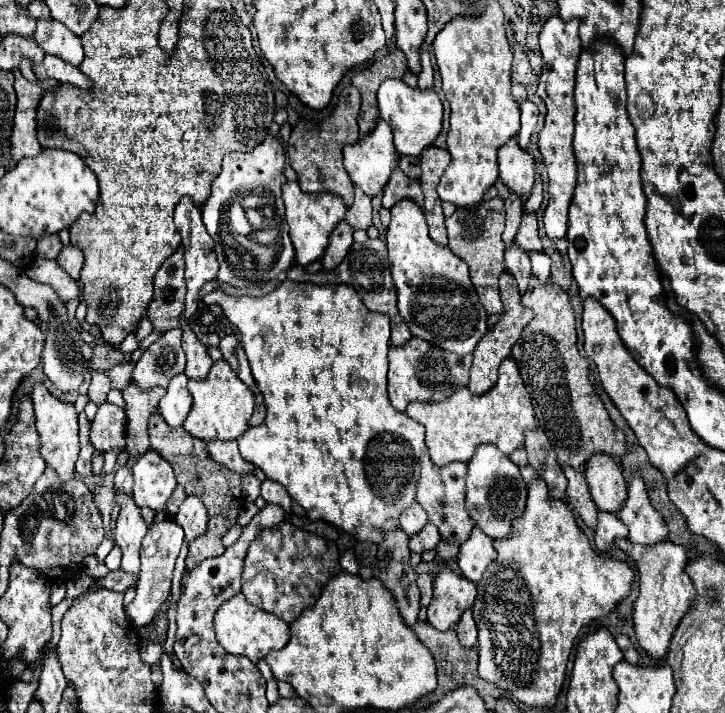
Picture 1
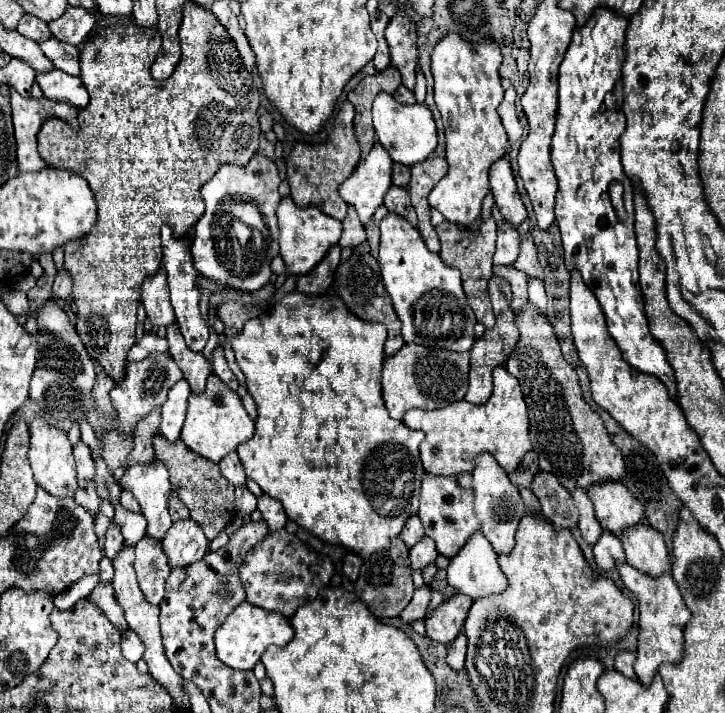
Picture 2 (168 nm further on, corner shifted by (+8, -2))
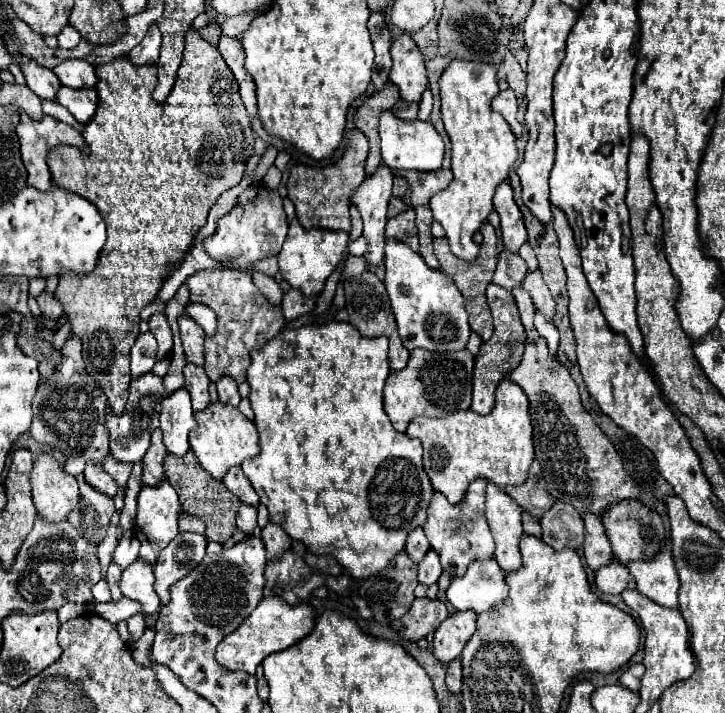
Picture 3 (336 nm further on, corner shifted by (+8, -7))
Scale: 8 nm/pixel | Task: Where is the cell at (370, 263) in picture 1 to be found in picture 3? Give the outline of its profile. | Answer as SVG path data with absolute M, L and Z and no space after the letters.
M364 271L356 277L352 277L352 281L344 281L344 293L346 293L346 311L348 311L348 321L358 327L360 333L364 333L364 337L378 337L378 335L386 335L390 339L390 351L388 351L388 361L390 361L390 369L398 371L406 365L408 361L408 349L402 345L400 335L398 335L398 327L394 321L394 313L390 309L390 301L388 301L388 293L384 289L384 283L372 273L372 271Z

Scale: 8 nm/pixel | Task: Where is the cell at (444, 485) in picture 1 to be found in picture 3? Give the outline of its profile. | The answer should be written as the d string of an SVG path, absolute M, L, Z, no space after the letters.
M486 479L472 481L460 505L452 505L442 493L434 491L432 495L432 501L428 507L428 519L422 527L428 537L430 547L440 555L442 567L450 575L462 575L472 559L492 557L494 553L494 541L484 517L484 487L486 487Z

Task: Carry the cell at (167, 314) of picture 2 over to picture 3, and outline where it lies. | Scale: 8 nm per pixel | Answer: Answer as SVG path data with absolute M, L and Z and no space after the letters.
M156 313L150 317L148 325L150 325L150 331L154 333L154 337L158 341L158 359L162 359L172 349L172 331L170 331L168 319L164 313Z

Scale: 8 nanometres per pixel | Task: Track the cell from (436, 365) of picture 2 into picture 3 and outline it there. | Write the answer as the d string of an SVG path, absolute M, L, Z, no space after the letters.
M424 349L410 351L408 365L400 371L392 371L384 387L384 409L392 421L392 427L400 433L416 415L446 417L460 409L470 409L472 397L472 367L474 355L468 349L458 353L430 353Z

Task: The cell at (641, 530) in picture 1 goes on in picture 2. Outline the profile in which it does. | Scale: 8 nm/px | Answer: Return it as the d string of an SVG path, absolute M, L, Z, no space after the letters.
M640 524L636 528L628 528L620 540L626 552L626 562L636 570L652 578L658 578L670 570L670 554L664 538L652 526Z

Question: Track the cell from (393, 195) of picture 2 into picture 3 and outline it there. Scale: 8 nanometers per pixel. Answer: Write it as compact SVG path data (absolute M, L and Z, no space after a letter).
M408 207L404 213L388 219L386 235L392 239L398 239L398 241L404 241L414 251L418 251L418 233L416 233L416 225L414 225L414 209Z

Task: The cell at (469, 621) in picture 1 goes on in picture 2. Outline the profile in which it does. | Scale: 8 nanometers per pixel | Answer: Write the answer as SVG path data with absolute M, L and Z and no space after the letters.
M460 632L460 636L448 646L446 662L450 664L452 670L462 670L464 658L466 658L466 636L464 636L464 632Z

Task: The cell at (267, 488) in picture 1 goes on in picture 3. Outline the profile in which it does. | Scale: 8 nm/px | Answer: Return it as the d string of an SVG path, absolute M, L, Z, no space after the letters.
M268 521L266 527L262 527L262 541L266 545L268 559L284 553L292 543L288 533L284 533L284 529L280 529L280 525L276 525L274 521Z

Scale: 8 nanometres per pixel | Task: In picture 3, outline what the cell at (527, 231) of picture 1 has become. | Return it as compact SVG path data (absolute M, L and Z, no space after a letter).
M540 269L528 271L528 275L526 275L524 281L522 281L522 287L530 293L530 297L532 297L532 301L534 301L534 307L536 307L538 311L542 311L548 319L552 319L552 317L554 317L556 303L554 303L552 295L550 295L550 291L548 291L544 279L542 279Z

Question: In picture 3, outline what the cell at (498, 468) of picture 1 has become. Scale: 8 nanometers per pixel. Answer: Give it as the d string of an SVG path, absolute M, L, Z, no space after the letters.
M488 481L486 487L486 519L496 543L494 559L504 571L518 569L522 563L518 549L518 541L522 537L522 509L492 481Z

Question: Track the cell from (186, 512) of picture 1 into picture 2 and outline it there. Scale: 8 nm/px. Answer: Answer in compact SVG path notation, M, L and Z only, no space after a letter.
M194 520L176 522L162 540L162 550L172 568L184 568L198 562L208 552L208 540Z

